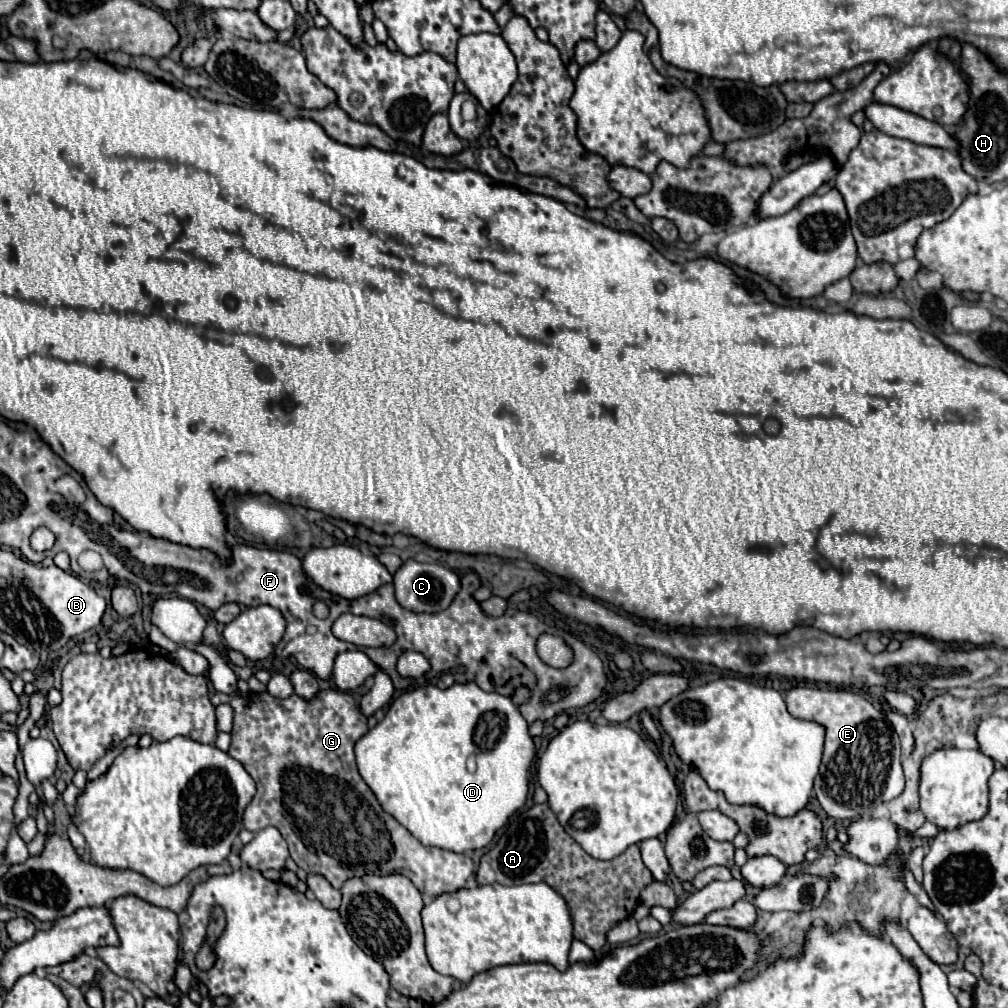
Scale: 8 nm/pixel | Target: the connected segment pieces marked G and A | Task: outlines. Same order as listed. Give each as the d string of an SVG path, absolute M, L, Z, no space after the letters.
M328 688L328 690L320 690L312 700L304 700L296 694L292 694L290 698L274 698L270 696L268 692L264 694L250 694L248 700L244 700L240 694L236 696L228 696L228 694L214 694L212 696L212 704L218 706L218 704L230 704L234 708L234 728L232 728L232 746L228 750L228 754L236 760L240 760L246 768L246 772L254 778L254 782L258 784L258 792L254 796L254 800L248 804L246 812L244 812L244 826L250 830L250 832L256 832L256 830L262 830L266 826L276 826L280 830L280 834L284 836L284 840L288 842L288 848L290 848L290 856L292 860L304 868L306 872L318 872L322 874L334 888L340 888L348 878L354 878L354 876L364 876L368 872L372 874L394 874L394 872L404 872L404 876L408 876L414 886L422 892L422 894L428 894L428 896L440 896L444 892L456 892L460 888L464 888L468 876L474 874L474 862L468 854L456 854L456 852L450 852L450 850L442 850L442 848L428 848L428 846L422 846L402 824L398 824L390 814L386 814L380 806L380 802L376 800L374 792L368 788L368 784L362 780L362 776L358 774L356 770L356 762L354 762L354 744L356 740L360 740L366 732L368 732L368 724L366 724L366 716L358 710L358 704L354 702L354 698L348 694L348 692L340 692L340 690L334 690L334 688Z
M534 804L530 810L512 818L494 848L480 858L476 872L478 884L500 882L504 886L512 886L546 882L566 900L572 916L574 938L582 940L596 952L606 944L606 932L634 912L638 904L636 896L640 896L640 890L652 880L654 878L644 866L636 844L614 860L596 860L564 832L548 804Z

